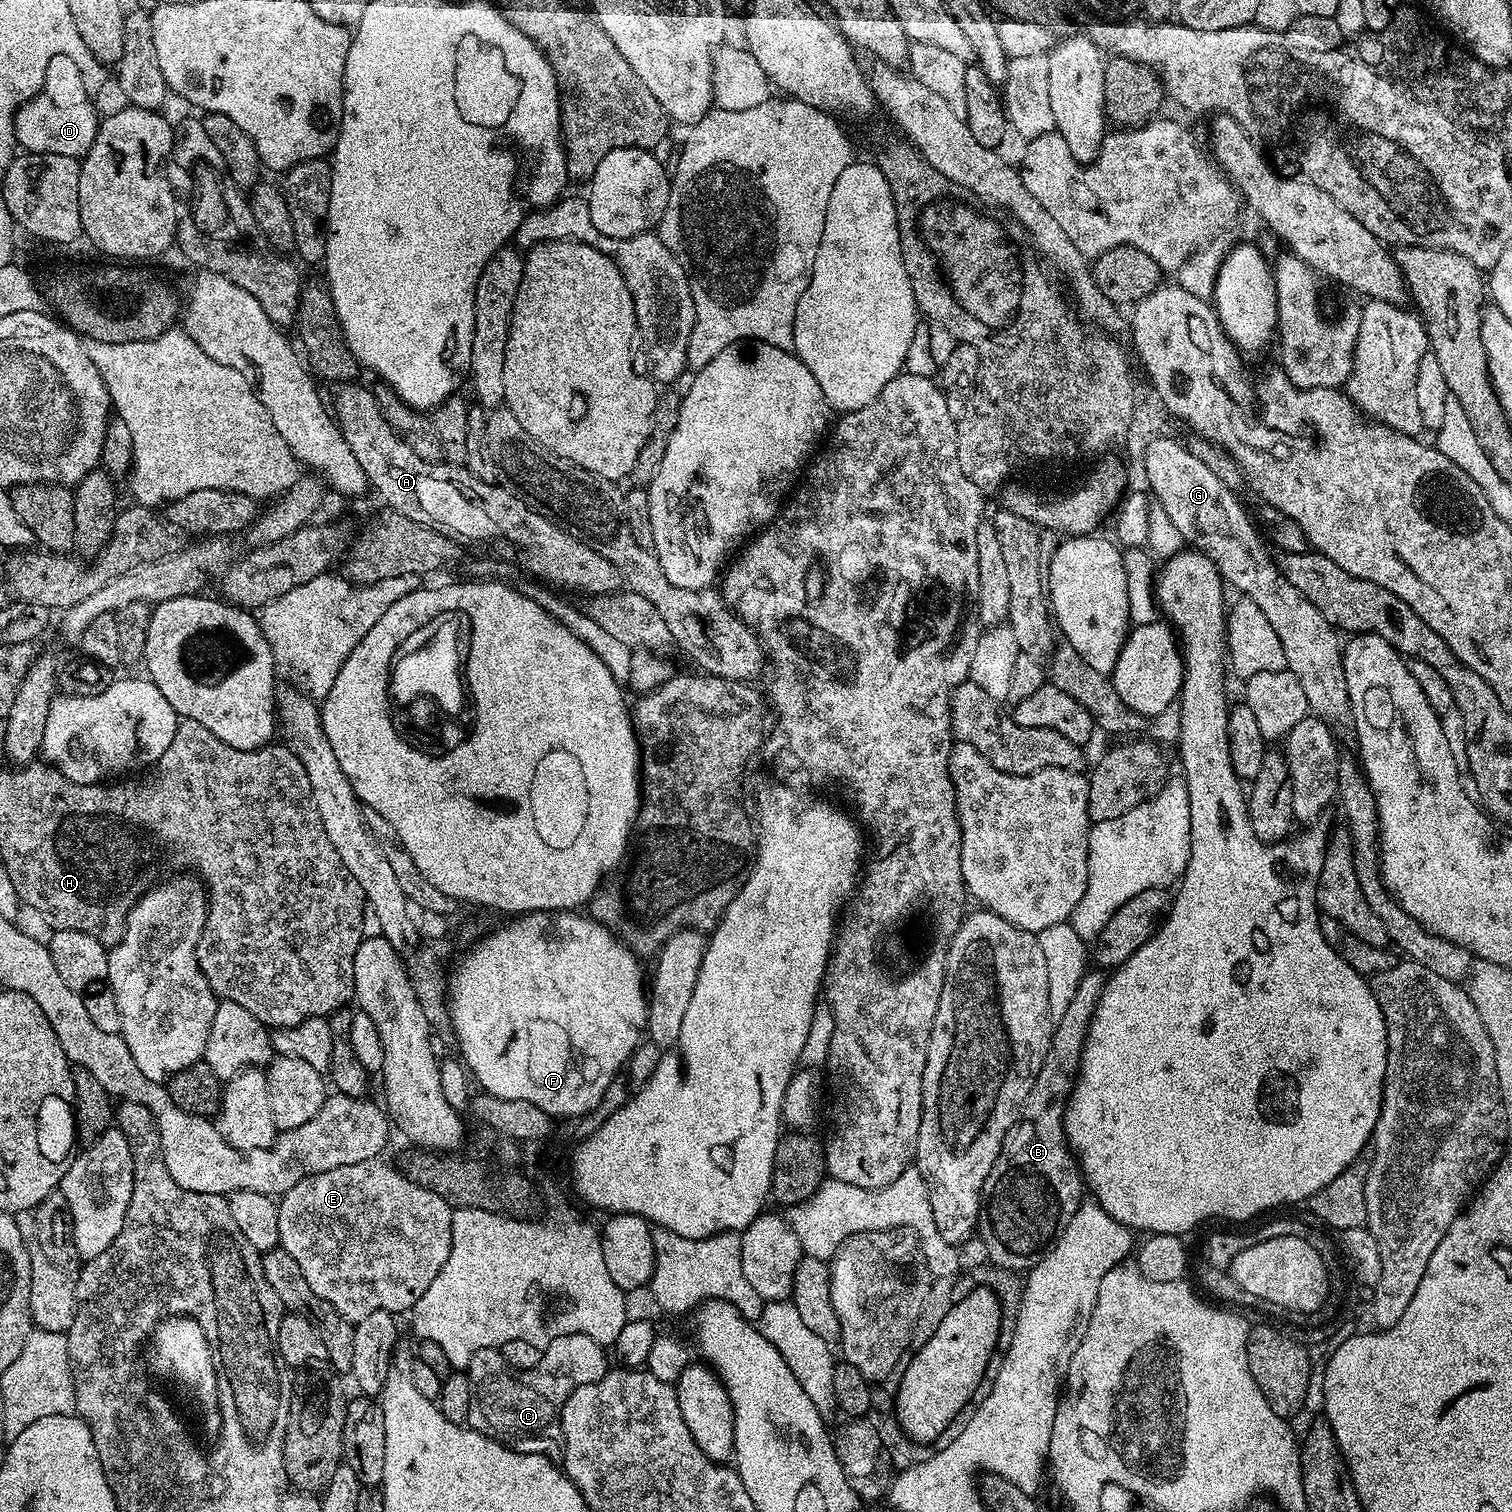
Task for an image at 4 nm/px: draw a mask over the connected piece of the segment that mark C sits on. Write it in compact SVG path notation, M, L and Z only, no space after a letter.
M566 1332L563 1336L556 1336L546 1345L542 1358L538 1366L534 1366L534 1370L516 1372L504 1361L499 1348L478 1350L478 1354L470 1358L466 1369L470 1382L470 1414L467 1427L497 1440L499 1444L505 1444L516 1452L538 1454L547 1456L553 1462L559 1461L564 1454L564 1435L560 1425L562 1406L575 1388L590 1382L598 1382L610 1371L608 1356L604 1352L607 1352L605 1345L594 1342L594 1338L581 1332Z

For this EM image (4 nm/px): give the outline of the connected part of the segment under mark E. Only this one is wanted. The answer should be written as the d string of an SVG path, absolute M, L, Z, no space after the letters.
M383 1159L363 1160L354 1162L354 1166L338 1166L338 1170L326 1170L322 1174L307 1176L298 1186L294 1186L278 1200L278 1234L280 1235L280 1247L298 1262L298 1267L306 1278L310 1290L314 1291L323 1301L330 1303L340 1316L346 1318L349 1323L360 1323L363 1318L368 1318L370 1314L376 1312L391 1312L393 1314L407 1313L430 1290L430 1282L438 1278L442 1266L446 1266L446 1258L450 1258L450 1246L452 1245L452 1213L454 1211L438 1194L430 1194L430 1190L422 1190L414 1182L405 1178L403 1171L399 1167L391 1168L388 1164L383 1164Z

